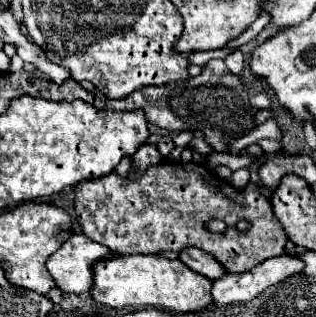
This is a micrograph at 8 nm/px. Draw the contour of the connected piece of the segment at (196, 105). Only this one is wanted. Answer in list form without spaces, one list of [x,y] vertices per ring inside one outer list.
[[[211,59],[197,77],[187,81],[175,81],[167,85],[149,85],[137,89],[135,93],[123,99],[105,99],[105,107],[111,111],[135,111],[141,109],[149,123],[165,127],[169,131],[203,131],[205,139],[213,145],[215,151],[225,151],[229,143],[221,137],[227,131],[243,133],[253,129],[253,117],[257,109],[249,105],[249,93],[241,79],[233,75],[221,59]]]

